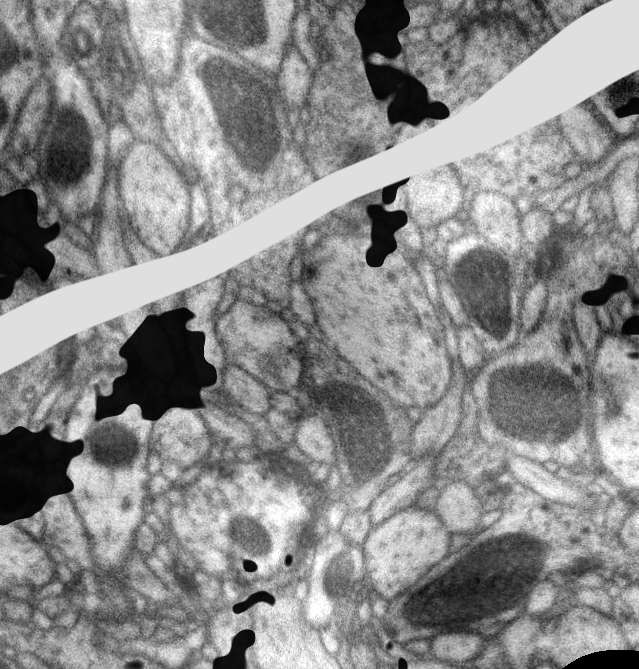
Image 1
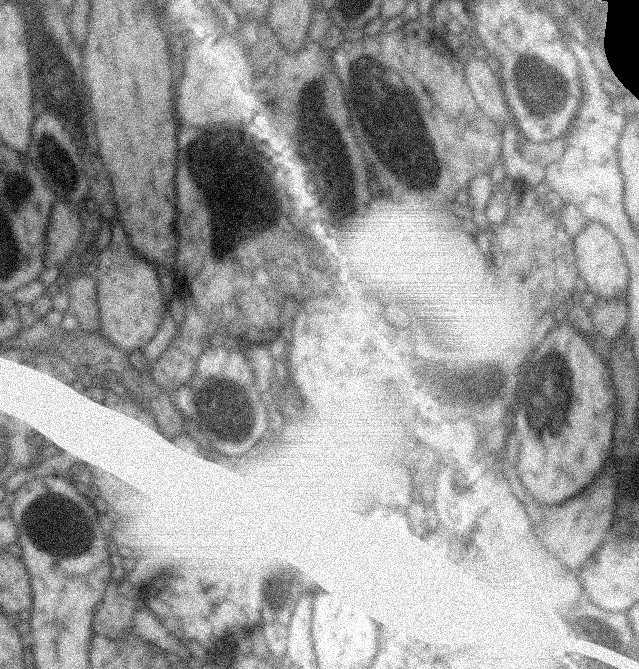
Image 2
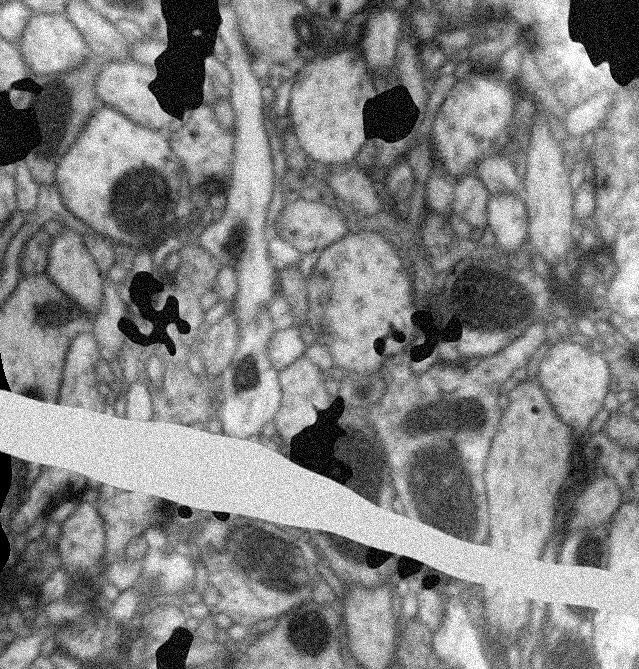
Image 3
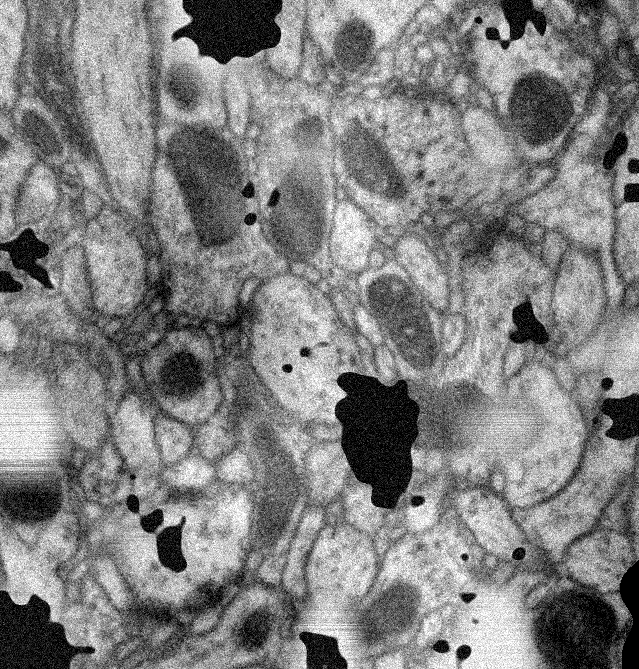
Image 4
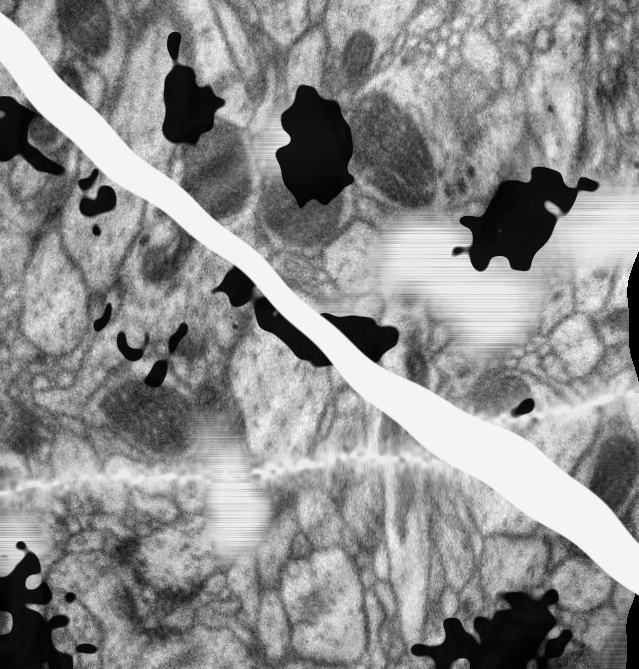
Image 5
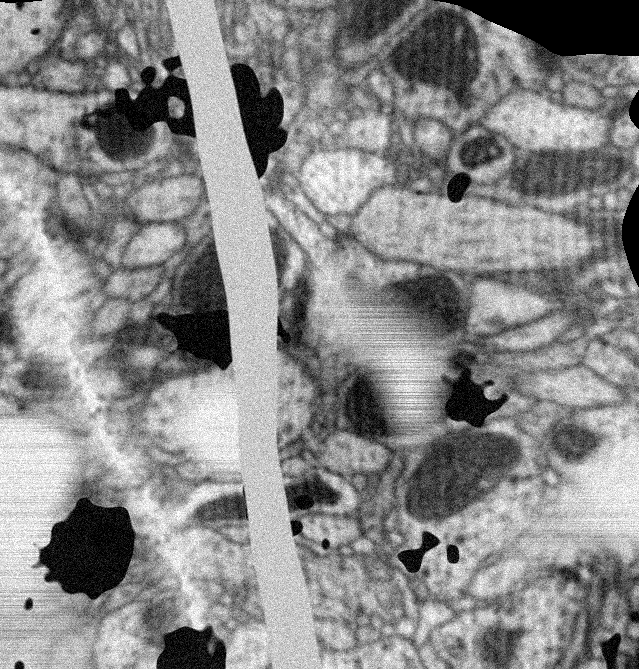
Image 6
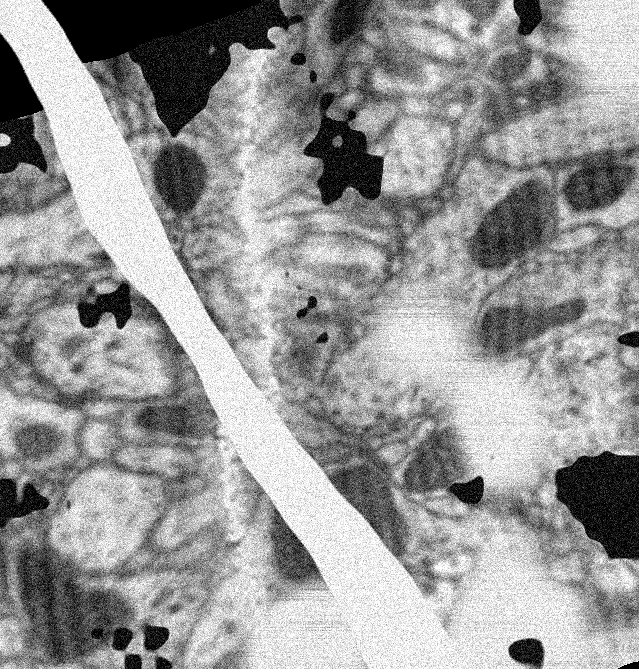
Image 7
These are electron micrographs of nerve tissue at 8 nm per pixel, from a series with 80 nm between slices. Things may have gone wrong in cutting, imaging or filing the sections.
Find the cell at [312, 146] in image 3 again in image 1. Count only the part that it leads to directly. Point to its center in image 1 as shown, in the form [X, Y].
[400, 550]

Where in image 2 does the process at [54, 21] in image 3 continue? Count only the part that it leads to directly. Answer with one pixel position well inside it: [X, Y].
[620, 572]

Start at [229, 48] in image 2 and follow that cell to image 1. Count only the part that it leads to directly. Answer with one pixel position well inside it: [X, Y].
[292, 84]

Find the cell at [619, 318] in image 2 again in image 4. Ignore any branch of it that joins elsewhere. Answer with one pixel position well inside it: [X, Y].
[590, 356]

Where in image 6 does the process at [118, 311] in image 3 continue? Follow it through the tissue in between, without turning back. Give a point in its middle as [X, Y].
[335, 634]

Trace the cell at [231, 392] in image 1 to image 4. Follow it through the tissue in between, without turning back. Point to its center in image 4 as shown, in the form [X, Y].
[174, 439]

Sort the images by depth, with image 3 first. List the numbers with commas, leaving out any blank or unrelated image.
3, 5, 6, 2, 4, 7, 1

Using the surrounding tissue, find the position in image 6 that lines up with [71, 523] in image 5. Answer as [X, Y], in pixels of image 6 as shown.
[88, 175]

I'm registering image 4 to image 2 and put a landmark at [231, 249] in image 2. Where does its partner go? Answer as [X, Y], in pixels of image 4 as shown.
[211, 250]

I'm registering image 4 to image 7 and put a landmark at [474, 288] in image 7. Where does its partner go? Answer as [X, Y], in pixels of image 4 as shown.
[246, 245]

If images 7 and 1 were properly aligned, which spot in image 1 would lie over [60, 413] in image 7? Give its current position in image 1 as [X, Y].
[320, 562]

